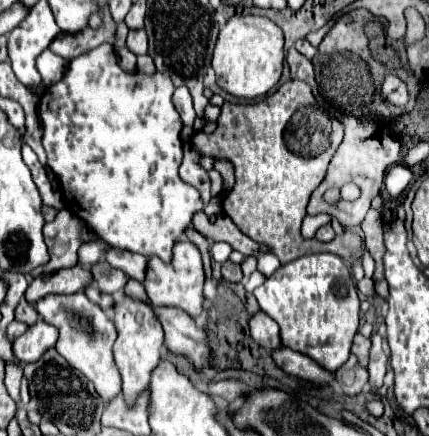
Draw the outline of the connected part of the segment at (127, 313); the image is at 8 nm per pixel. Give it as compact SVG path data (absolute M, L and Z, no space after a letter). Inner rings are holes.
M130 295L116 297L114 303L114 325L118 331L118 339L114 343L114 359L118 365L118 371L122 375L122 393L128 403L134 403L136 397L148 387L150 373L156 369L160 361L160 349L164 343L164 331L162 325L152 311L152 307L140 299L134 299Z

